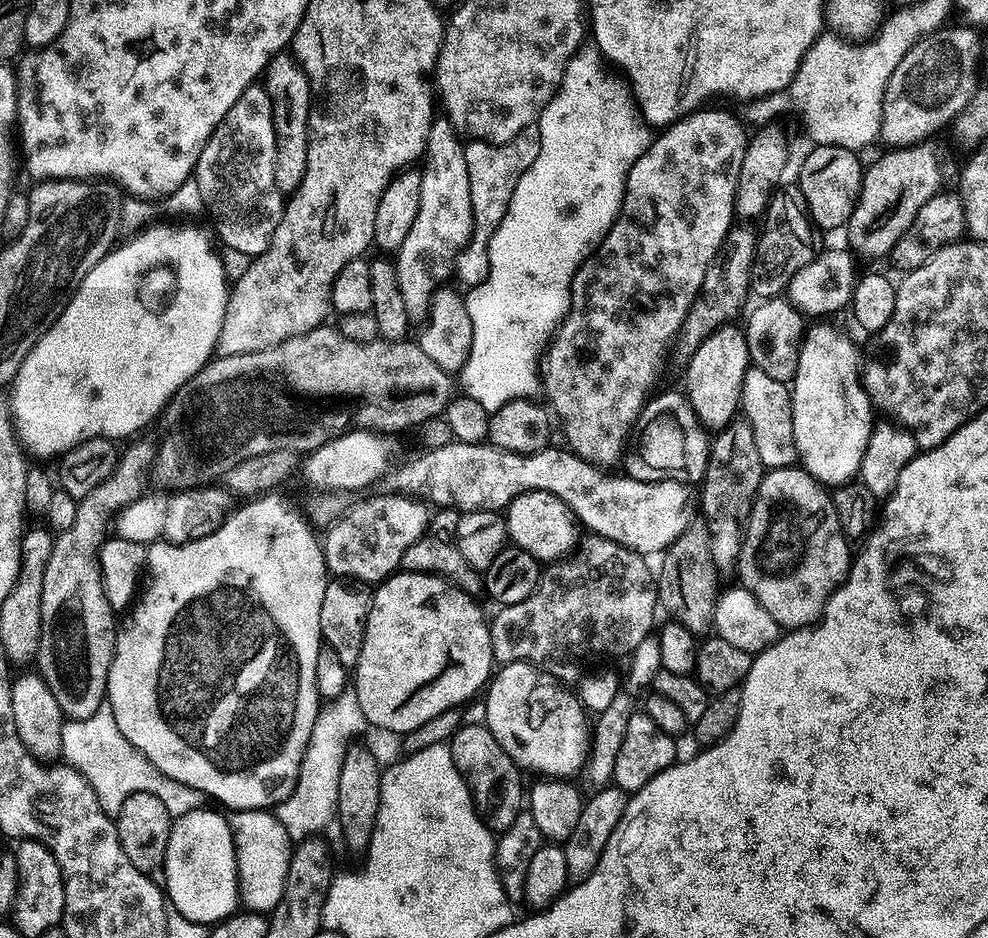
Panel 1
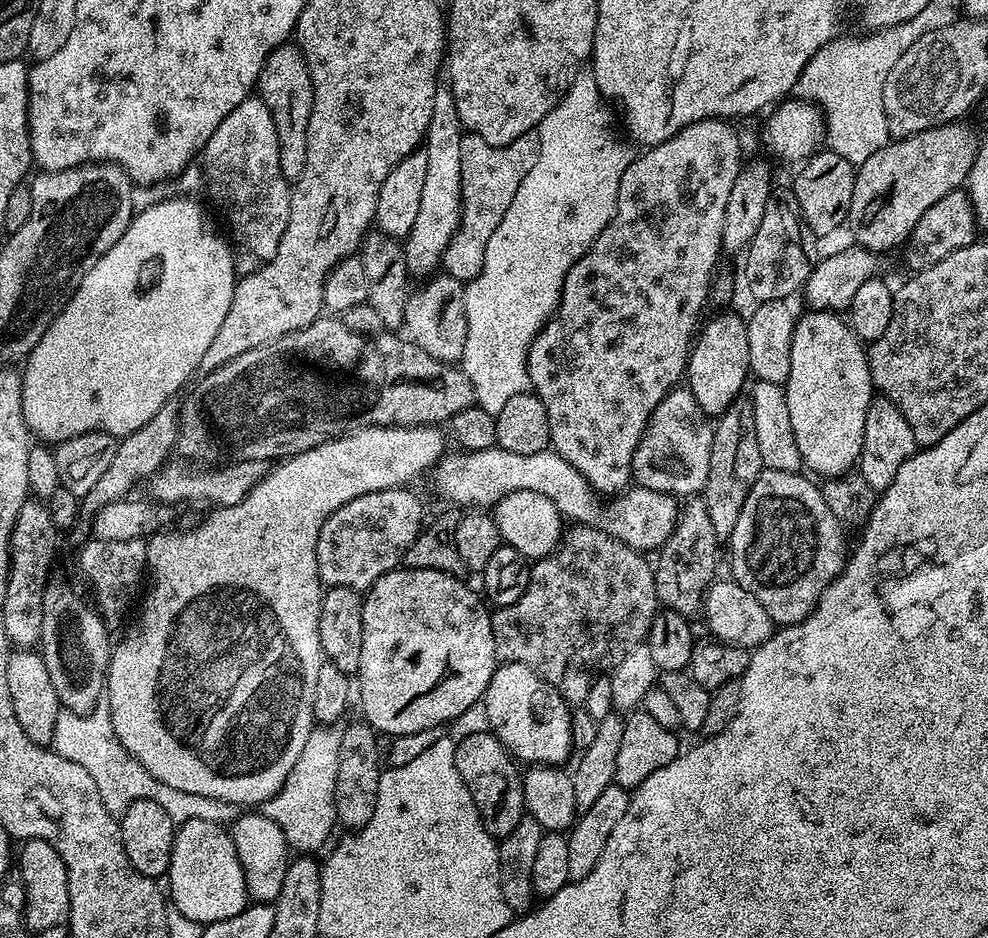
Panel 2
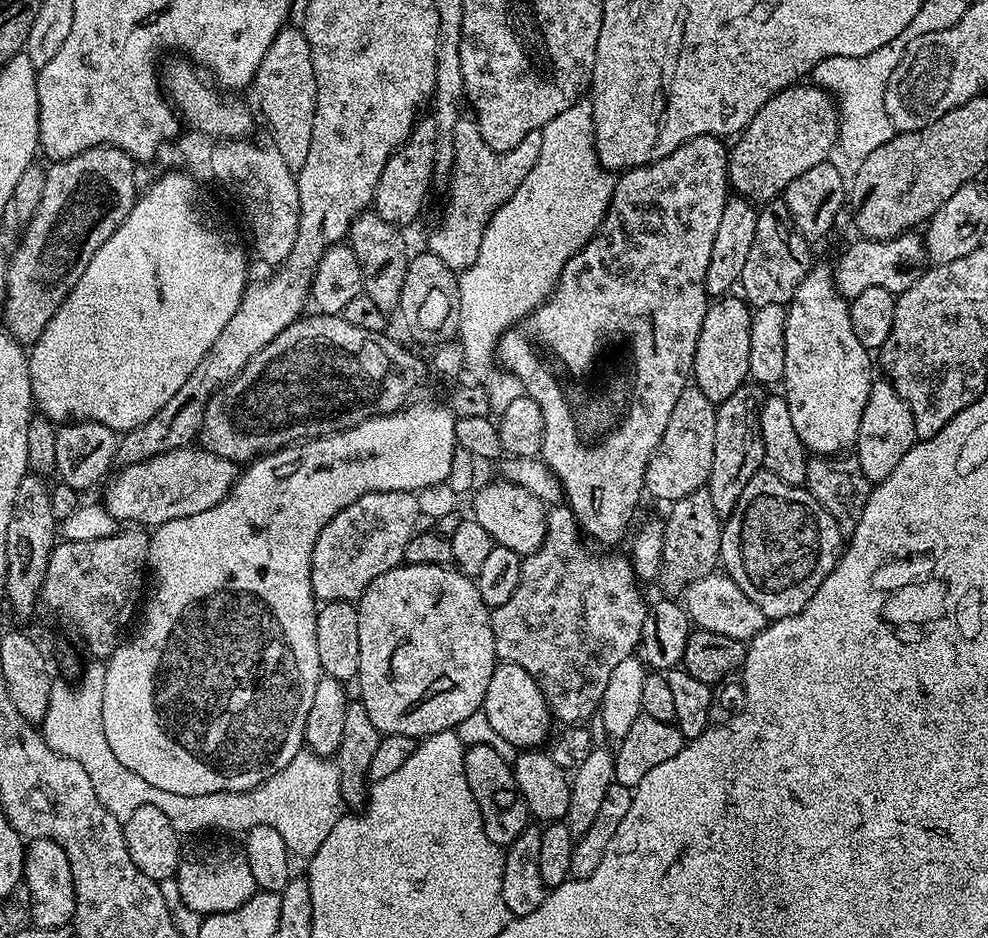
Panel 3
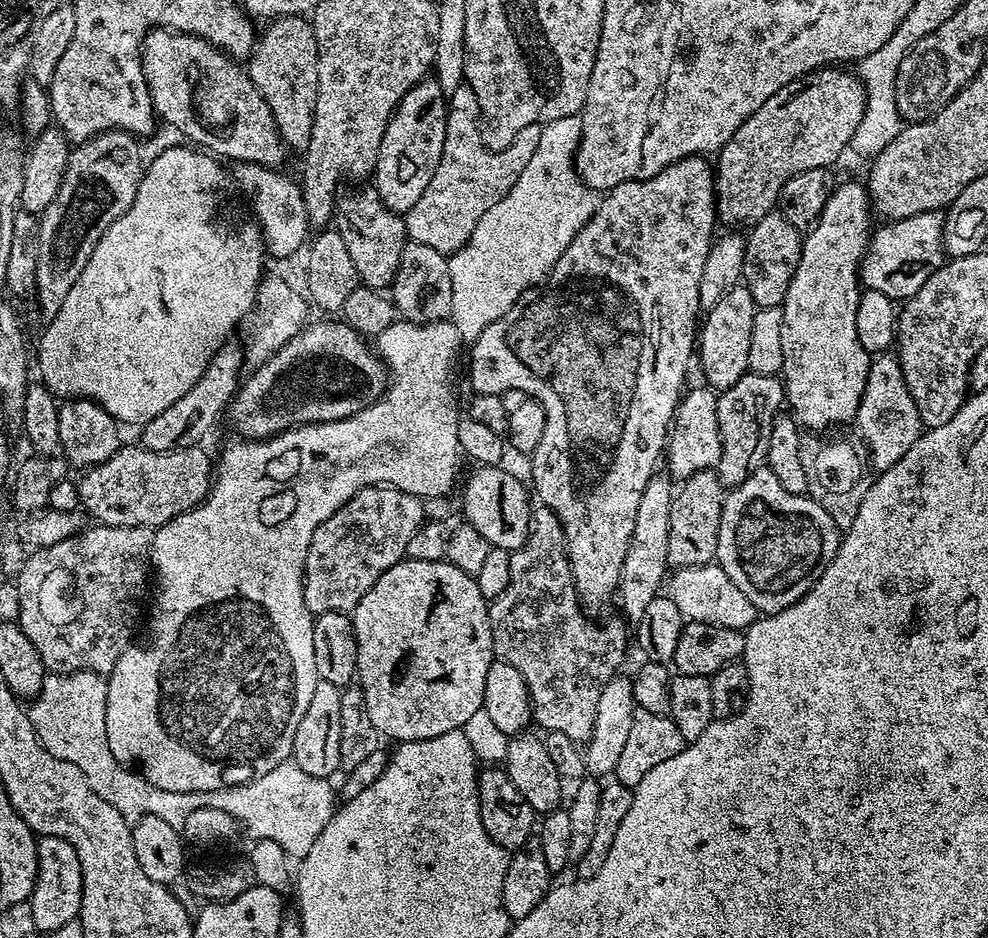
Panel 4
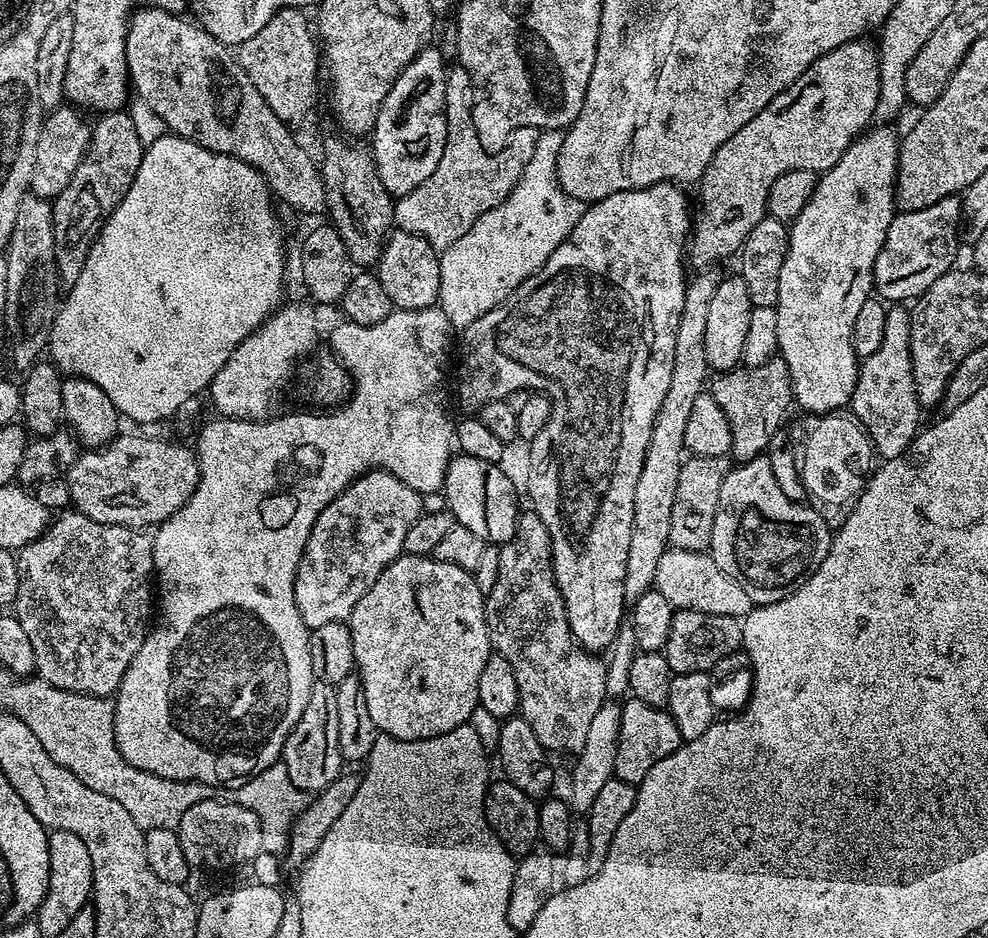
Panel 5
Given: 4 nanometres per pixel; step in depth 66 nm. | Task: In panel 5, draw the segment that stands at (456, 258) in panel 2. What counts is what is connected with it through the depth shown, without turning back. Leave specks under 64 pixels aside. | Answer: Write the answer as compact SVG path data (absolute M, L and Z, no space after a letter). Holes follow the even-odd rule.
M463 70L448 72L448 138L442 162L438 162L438 170L434 170L434 174L430 174L422 186L395 201L395 227L399 231L426 238L437 250L449 248L458 242L470 230L470 226L482 218L482 214L494 210L507 200L516 189L536 149L538 132L534 128L517 130L514 143L505 148L502 155L484 149L482 142L478 142L478 130L474 130L473 84L472 77Z

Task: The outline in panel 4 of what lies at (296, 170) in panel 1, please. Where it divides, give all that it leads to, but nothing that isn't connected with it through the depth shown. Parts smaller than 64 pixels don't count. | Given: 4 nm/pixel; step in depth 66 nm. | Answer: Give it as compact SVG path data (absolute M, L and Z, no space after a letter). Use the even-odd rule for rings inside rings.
M287 15L271 21L264 33L257 39L255 47L246 62L246 71L253 84L263 96L268 108L272 110L274 122L277 123L278 134L285 149L292 148L297 154L303 153L310 142L310 134L314 126L314 110L317 106L318 64L317 39L309 19L301 15Z

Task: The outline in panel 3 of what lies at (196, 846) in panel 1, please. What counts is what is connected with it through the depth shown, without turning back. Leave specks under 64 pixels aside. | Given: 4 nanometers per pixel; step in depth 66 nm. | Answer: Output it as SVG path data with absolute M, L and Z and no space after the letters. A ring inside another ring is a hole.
M212 844L209 848L196 848L193 852L185 851L180 858L180 865L176 871L174 879L178 882L178 890L182 894L182 902L186 902L186 906L190 906L190 910L200 913L201 917L213 916L214 914L222 914L226 910L238 910L238 906L242 906L242 902L246 902L251 896L258 891L254 874L251 873L250 862L247 860L245 853L238 847L231 848L228 844Z

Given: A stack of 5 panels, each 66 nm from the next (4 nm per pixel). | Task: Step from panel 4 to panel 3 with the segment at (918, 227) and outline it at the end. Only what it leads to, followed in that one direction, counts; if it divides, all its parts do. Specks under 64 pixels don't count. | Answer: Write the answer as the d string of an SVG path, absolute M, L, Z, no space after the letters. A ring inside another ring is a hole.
M906 231L892 240L856 238L841 254L840 261L834 264L834 287L845 298L854 297L872 286L885 287L893 294L899 294L910 290L910 286L918 282L928 263L923 235L915 231Z

